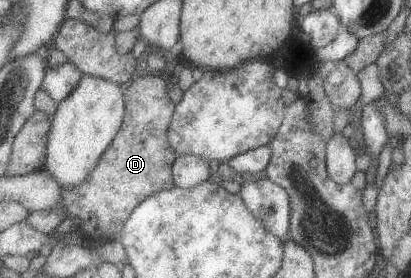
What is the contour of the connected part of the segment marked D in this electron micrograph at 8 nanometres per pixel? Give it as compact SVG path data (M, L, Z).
M161 74L142 76L131 82L124 90L125 114L121 128L101 154L97 166L81 184L61 187L61 206L30 211L27 222L35 230L49 236L63 220L77 218L76 233L82 239L82 248L93 248L108 240L117 242L123 222L141 202L157 191L176 186L172 177L175 150L167 138L176 105L168 95L169 84Z

